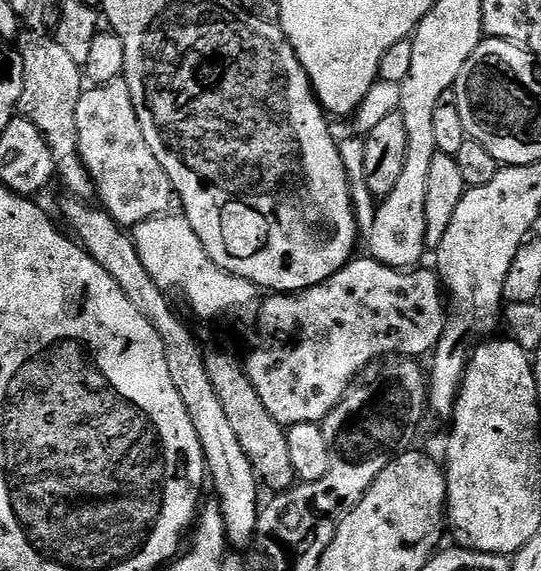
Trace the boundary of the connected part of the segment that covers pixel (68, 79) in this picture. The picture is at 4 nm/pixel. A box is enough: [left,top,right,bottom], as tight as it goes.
[18,34,94,201]

